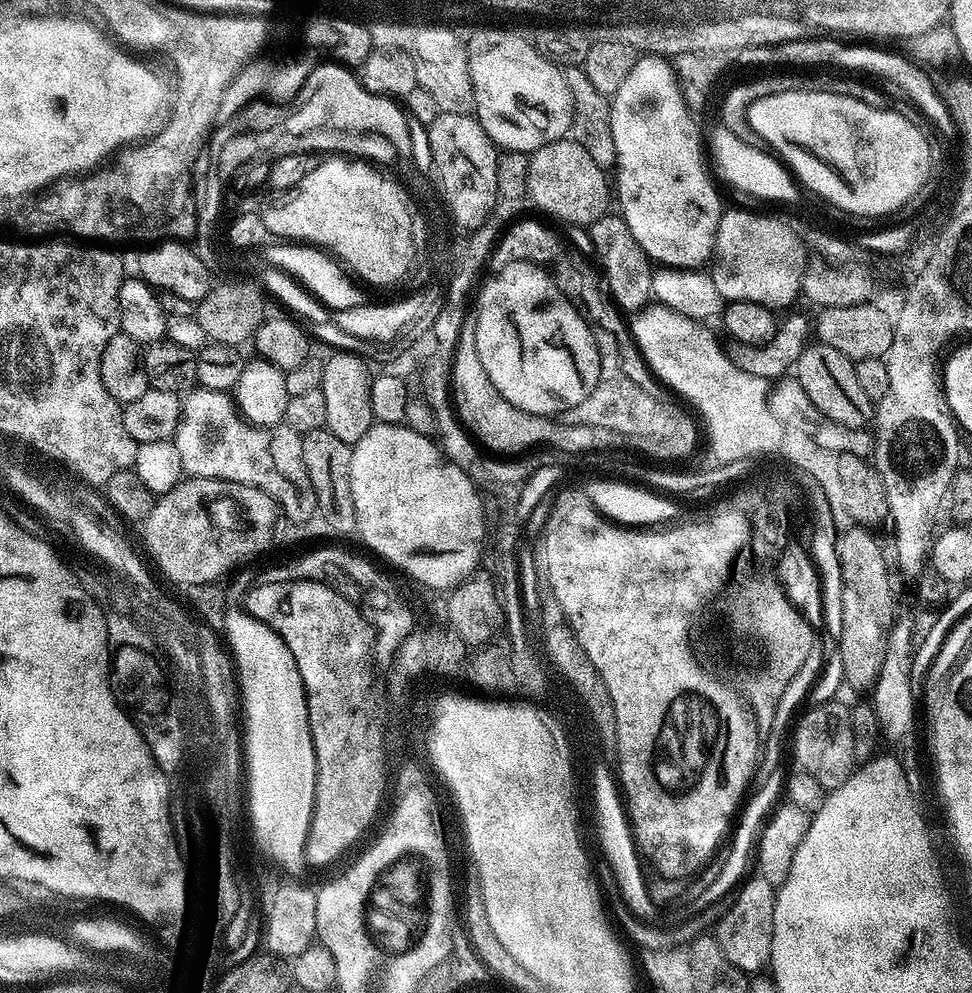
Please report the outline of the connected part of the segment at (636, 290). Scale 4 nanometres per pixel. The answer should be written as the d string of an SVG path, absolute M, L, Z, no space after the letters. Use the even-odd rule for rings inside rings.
M609 214L598 218L587 229L587 232L589 238L592 239L592 248L596 251L597 258L600 259L599 267L602 269L607 291L616 308L628 314L635 314L652 304L654 264L642 250L642 246L634 242L634 234L630 234L630 226L626 226L623 216Z

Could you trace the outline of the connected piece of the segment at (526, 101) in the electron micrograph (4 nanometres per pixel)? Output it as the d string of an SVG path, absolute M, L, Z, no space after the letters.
M480 28L472 37L467 37L466 47L468 50L468 65L470 66L470 82L474 86L474 115L497 149L531 154L536 148L546 146L546 142L563 140L569 135L572 126L572 99L570 98L570 90L566 86L566 78L563 71L548 56L541 53L531 39L523 40L518 33L507 32L504 28Z

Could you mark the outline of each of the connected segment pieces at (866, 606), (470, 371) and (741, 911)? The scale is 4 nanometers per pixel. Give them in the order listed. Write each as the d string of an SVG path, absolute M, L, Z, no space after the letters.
M848 526L837 535L836 552L841 563L842 600L841 626L838 629L840 645L838 651L844 667L847 687L871 689L876 683L881 668L885 667L884 655L888 649L888 629L894 619L892 612L892 580L888 577L888 560L884 557L884 548L871 536L864 526Z
M478 352L454 353L451 368L451 391L454 393L454 412L459 423L492 454L494 454L494 446L516 446L516 438L532 438L534 424L549 424L553 419L550 416L535 416L526 410L518 410L518 406L508 406L506 398L502 398L502 394L494 392L494 386L490 386L490 374L486 374L485 368L482 367L482 358L478 358Z
M752 874L739 885L735 893L735 900L729 910L718 921L721 929L721 940L724 941L722 952L738 968L738 970L747 974L760 974L760 972L769 967L772 962L772 935L774 934L774 906L776 905L777 889L766 878L758 874Z

